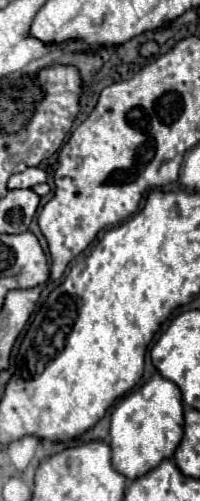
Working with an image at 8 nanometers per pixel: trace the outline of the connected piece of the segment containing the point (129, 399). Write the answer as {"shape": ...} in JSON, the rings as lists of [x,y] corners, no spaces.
{"shape":[[[155,373],[145,385],[121,397],[111,413],[113,467],[129,479],[149,473],[163,459],[171,459],[183,435],[181,389]]]}

